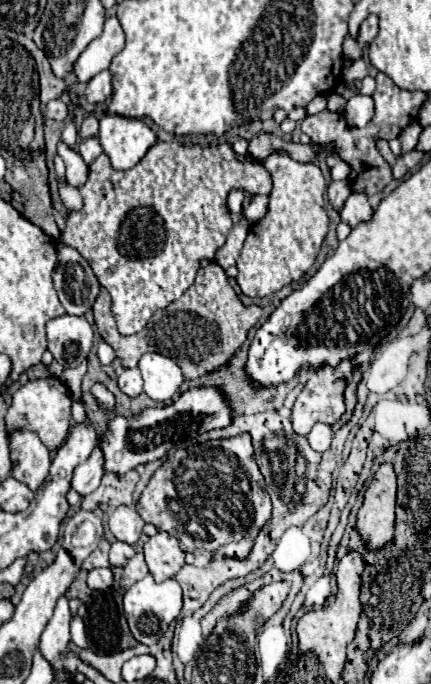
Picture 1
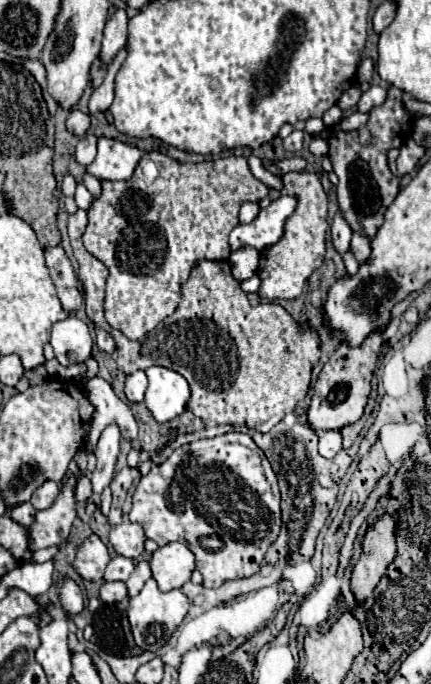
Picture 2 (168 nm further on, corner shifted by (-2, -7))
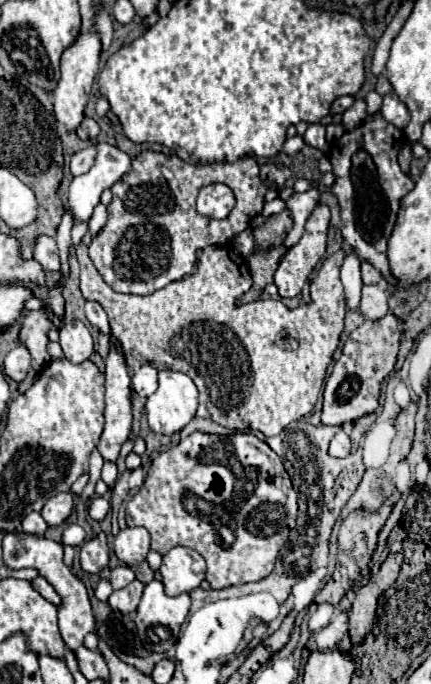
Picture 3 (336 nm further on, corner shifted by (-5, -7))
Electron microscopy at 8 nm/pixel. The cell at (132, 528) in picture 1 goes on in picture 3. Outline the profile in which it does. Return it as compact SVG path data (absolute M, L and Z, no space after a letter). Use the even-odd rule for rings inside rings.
M127 527L115 535L113 551L121 563L135 567L145 561L149 553L149 531L145 527Z

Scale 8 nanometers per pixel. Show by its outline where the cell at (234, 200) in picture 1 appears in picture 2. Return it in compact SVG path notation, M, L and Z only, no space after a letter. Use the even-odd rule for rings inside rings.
M244 203L242 209L240 209L240 223L250 223L256 219L260 211L260 205L258 203Z

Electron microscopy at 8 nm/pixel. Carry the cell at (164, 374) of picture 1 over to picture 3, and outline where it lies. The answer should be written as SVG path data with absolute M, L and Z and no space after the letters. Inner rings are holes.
M159 371L159 387L145 403L149 427L161 435L179 433L197 411L197 387L179 371Z

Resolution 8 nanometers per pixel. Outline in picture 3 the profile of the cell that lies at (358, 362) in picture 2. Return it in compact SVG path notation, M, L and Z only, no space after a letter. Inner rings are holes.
M387 313L377 321L365 321L357 327L343 345L341 357L337 359L327 383L321 421L323 425L343 425L347 421L357 421L373 413L379 405L381 381L391 373L399 351L401 331L397 329L397 317Z

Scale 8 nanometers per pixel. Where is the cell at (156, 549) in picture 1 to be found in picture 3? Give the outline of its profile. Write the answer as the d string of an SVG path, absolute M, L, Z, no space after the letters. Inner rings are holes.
M179 545L163 555L159 573L167 595L189 593L205 579L205 559L195 549Z

